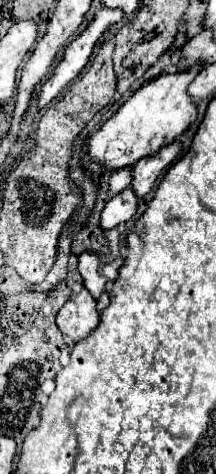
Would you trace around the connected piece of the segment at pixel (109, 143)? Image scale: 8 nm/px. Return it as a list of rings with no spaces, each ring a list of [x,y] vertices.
[[[189,69],[187,73],[169,71],[157,79],[145,81],[137,93],[133,93],[123,107],[95,131],[87,141],[89,157],[103,165],[107,171],[133,167],[139,159],[157,153],[161,147],[173,143],[181,133],[195,121],[195,101],[187,95],[189,83],[199,71]]]

